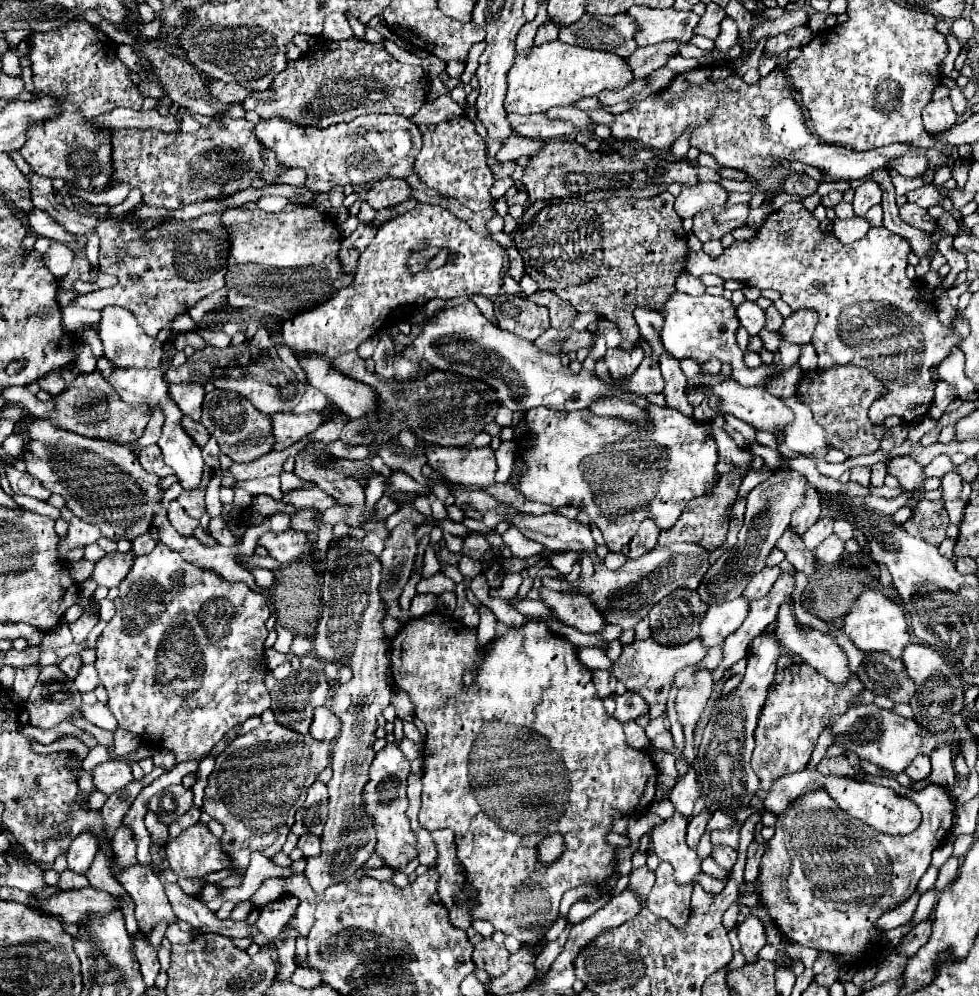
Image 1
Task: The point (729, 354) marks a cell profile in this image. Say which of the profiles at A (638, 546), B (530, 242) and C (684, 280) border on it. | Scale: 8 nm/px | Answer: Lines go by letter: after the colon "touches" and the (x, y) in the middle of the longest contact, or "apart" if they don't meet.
A: apart
B: touches (668, 299)
C: touches (689, 294)

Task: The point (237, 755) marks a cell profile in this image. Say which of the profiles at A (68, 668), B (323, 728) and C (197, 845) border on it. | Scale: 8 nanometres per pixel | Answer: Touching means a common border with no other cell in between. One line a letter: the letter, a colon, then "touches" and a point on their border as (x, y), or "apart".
A: apart
B: touches (319, 739)
C: touches (226, 851)

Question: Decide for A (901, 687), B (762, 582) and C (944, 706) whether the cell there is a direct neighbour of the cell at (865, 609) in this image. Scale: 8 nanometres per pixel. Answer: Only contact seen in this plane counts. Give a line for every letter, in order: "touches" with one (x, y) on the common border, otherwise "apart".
A: touches (883, 651)
B: apart
C: touches (904, 647)

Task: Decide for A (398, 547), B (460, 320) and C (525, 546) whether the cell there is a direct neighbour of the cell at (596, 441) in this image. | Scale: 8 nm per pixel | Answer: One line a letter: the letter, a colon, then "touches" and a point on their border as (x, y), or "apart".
A: apart
B: touches (555, 410)
C: apart

